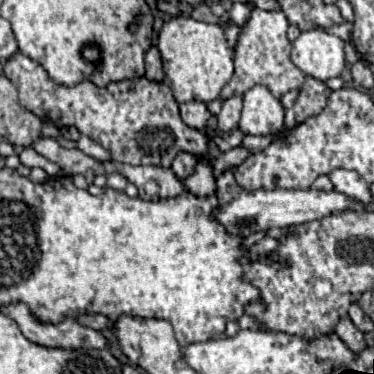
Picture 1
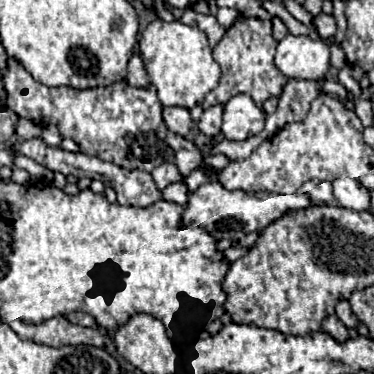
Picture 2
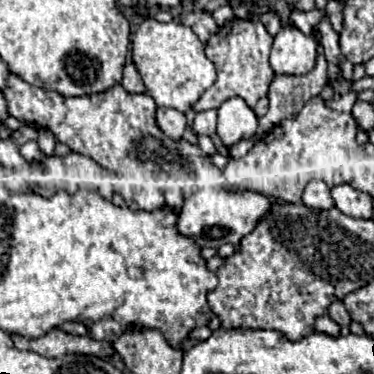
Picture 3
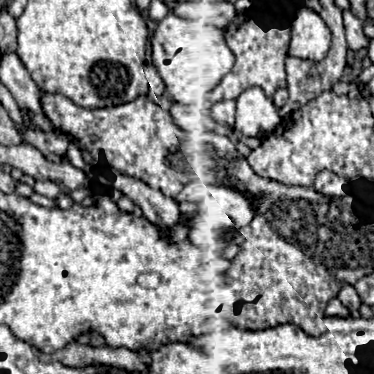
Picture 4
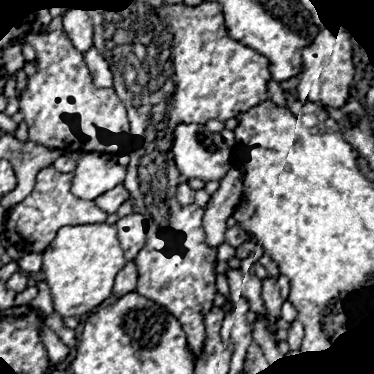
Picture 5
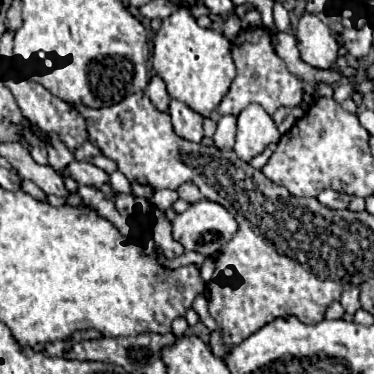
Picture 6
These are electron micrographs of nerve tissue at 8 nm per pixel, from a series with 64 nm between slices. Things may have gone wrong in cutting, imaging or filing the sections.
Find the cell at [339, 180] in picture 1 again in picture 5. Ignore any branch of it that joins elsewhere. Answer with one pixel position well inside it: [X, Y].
[76, 24]

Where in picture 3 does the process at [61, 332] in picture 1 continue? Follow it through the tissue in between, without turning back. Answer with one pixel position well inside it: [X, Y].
[56, 343]

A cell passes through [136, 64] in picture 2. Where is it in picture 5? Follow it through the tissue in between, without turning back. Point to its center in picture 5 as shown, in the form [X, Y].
[125, 281]

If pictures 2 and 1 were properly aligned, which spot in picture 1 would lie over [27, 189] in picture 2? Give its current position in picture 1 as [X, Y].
[46, 191]

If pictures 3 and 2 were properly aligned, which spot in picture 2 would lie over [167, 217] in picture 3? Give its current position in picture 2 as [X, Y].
[161, 217]

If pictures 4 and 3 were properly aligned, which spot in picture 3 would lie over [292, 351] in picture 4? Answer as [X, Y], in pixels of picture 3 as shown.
[273, 353]

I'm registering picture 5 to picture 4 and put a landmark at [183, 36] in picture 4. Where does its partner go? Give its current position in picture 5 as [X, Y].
[69, 289]

